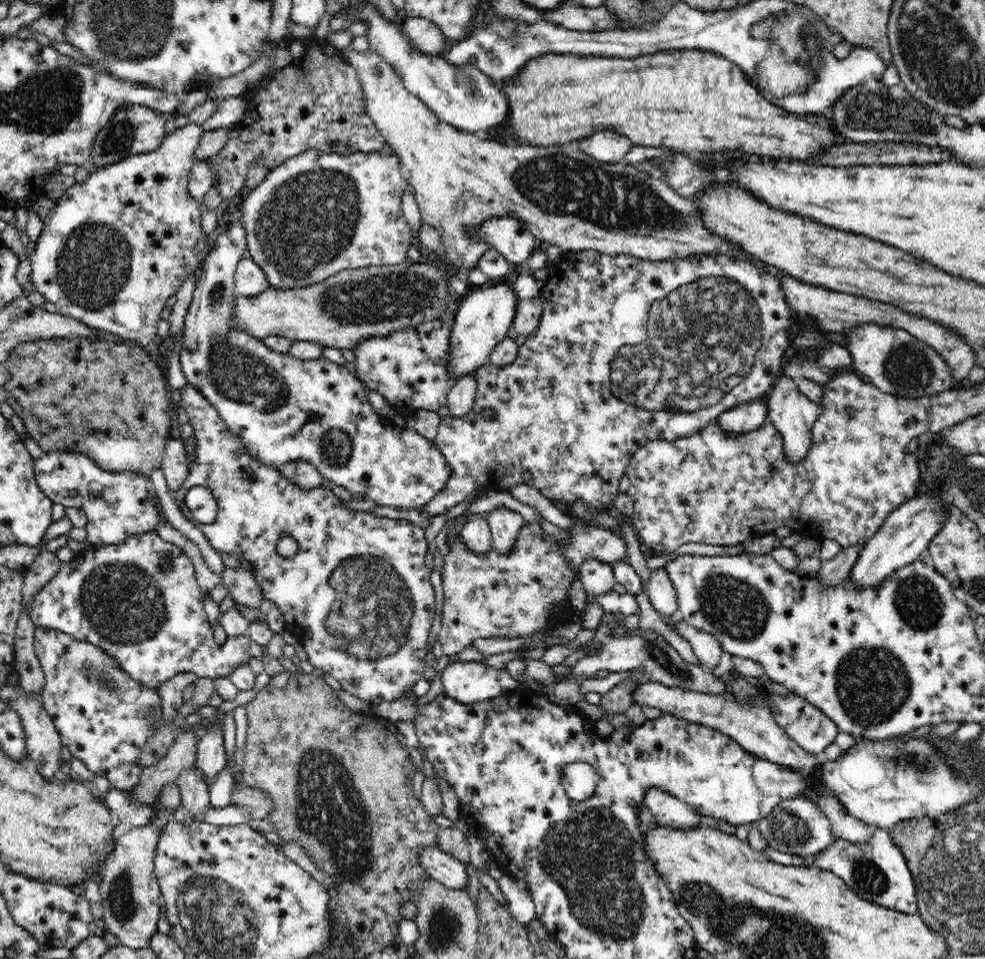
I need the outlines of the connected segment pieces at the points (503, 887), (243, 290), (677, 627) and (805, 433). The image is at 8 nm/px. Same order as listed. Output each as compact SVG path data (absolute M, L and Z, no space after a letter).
M502 875L497 884L506 900L505 908L520 924L528 925L535 917L535 902L528 885L511 875Z
M241 258L235 271L235 292L249 297L272 288L262 268L252 258Z
M676 619L676 624L668 624L672 630L680 636L686 638L691 644L694 654L699 660L699 664L707 670L712 670L718 666L723 650L714 635L700 632L683 619Z
M781 374L769 390L767 405L768 421L782 433L782 442L785 445L784 457L794 463L801 461L808 454L807 450L811 447L811 427L822 414L821 402L815 403L810 400L800 392L794 379Z

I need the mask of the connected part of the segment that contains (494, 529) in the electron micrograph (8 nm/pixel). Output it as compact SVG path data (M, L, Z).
M505 505L487 512L486 517L491 530L491 545L499 551L509 552L524 519L520 513L508 509Z

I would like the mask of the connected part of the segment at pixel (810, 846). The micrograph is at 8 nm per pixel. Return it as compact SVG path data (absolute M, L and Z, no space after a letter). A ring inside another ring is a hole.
M806 797L782 799L769 813L759 819L754 827L762 833L767 846L774 850L807 858L830 846L830 843L833 843L836 838L828 817L823 814L817 804Z

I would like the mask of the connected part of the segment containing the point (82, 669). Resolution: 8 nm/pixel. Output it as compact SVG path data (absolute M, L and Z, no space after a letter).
M37 631L34 648L44 674L41 702L52 718L55 729L58 729L62 745L68 747L73 757L80 759L93 773L106 776L112 788L121 791L136 788L145 769L141 763L141 751L149 738L157 733L157 721L162 716L162 698L157 692L158 688L137 682L102 647L78 641L60 631Z

